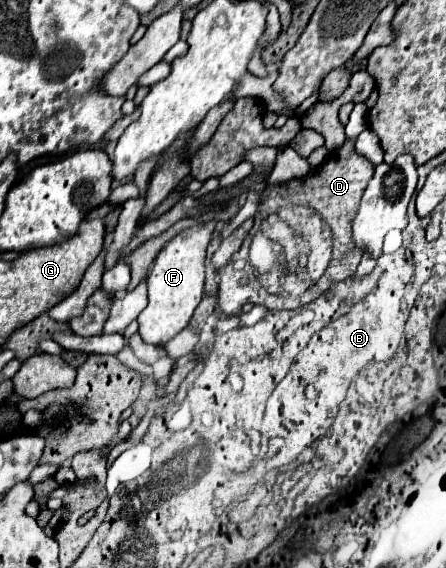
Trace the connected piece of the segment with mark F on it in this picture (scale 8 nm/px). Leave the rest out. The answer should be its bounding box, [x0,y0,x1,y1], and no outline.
[138,223,214,345]

